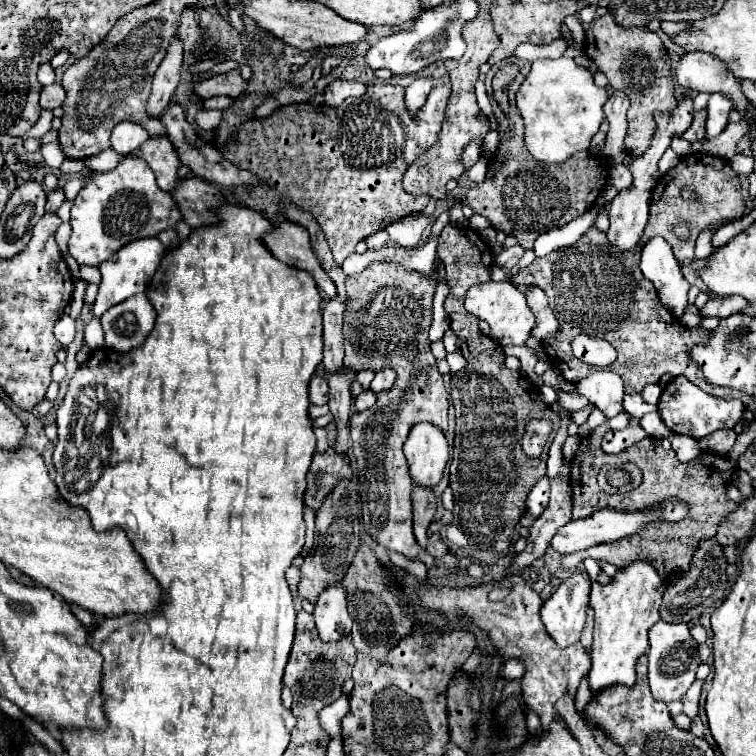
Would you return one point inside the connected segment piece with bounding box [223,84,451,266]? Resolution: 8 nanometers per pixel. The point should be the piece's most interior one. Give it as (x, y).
(345, 165)

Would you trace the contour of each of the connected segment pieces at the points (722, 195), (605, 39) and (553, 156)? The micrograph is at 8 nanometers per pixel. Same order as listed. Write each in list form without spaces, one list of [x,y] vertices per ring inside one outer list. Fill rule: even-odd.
[[[693,154],[693,156],[683,156],[679,160],[679,164],[669,170],[667,174],[663,174],[653,190],[653,198],[651,198],[651,212],[649,212],[649,222],[645,226],[645,232],[639,240],[639,246],[645,246],[647,238],[651,236],[661,236],[665,238],[673,252],[675,258],[679,260],[679,264],[689,266],[695,260],[695,240],[699,236],[701,230],[705,228],[719,228],[725,222],[735,222],[745,214],[745,198],[743,198],[743,190],[739,184],[739,174],[731,168],[729,162],[715,158],[715,156],[707,156],[707,154]],[[690,187],[699,194],[699,200],[695,202],[683,202],[681,200],[681,188]],[[679,222],[691,222],[691,238],[689,242],[679,242],[679,238],[671,232],[671,226],[679,224]]]
[[[607,12],[605,16],[595,18],[585,30],[585,52],[595,62],[597,70],[609,78],[611,88],[623,90],[631,100],[627,112],[627,136],[625,148],[631,158],[639,158],[655,130],[653,112],[669,112],[675,108],[677,100],[673,98],[673,72],[671,72],[671,58],[659,40],[659,36],[647,28],[643,30],[623,30],[615,22],[615,16]]]
[[[559,58],[559,60],[535,60],[531,72],[523,80],[521,88],[517,90],[517,108],[525,122],[525,146],[527,150],[541,162],[559,164],[565,162],[571,154],[589,150],[591,138],[599,132],[603,114],[603,104],[607,102],[607,90],[595,86],[593,76],[587,68],[579,66],[573,58]]]

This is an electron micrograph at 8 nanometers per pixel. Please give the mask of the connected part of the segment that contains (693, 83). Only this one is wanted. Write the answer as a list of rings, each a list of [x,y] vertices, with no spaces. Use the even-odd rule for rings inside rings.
[[[689,52],[681,58],[681,62],[675,68],[677,82],[693,92],[709,92],[709,94],[723,94],[731,98],[733,108],[739,110],[741,120],[747,120],[747,104],[749,100],[745,98],[741,90],[741,82],[715,58],[713,54],[705,52]]]

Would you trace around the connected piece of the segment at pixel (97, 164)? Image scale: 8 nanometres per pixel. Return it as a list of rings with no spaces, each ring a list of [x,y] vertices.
[[[107,148],[91,158],[85,158],[85,164],[97,172],[107,172],[107,170],[113,170],[121,158],[123,158],[123,154],[117,154],[113,148]]]

